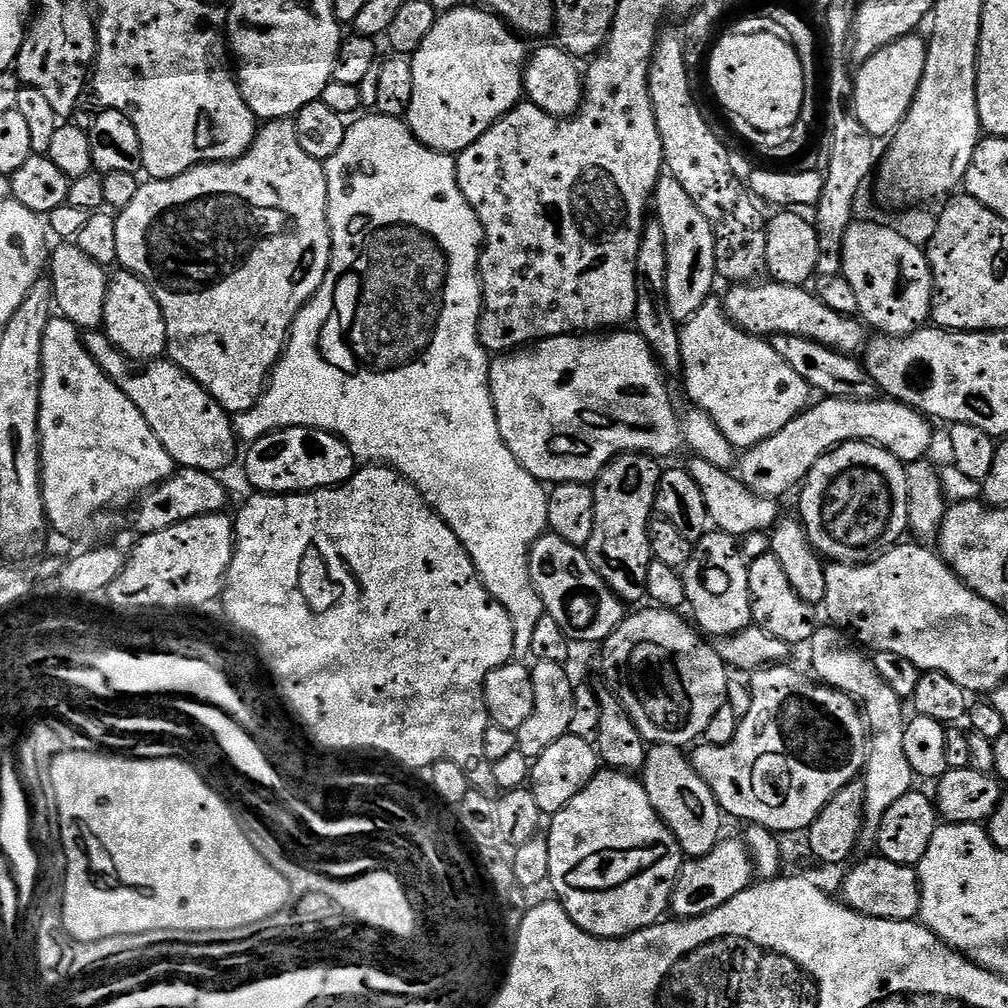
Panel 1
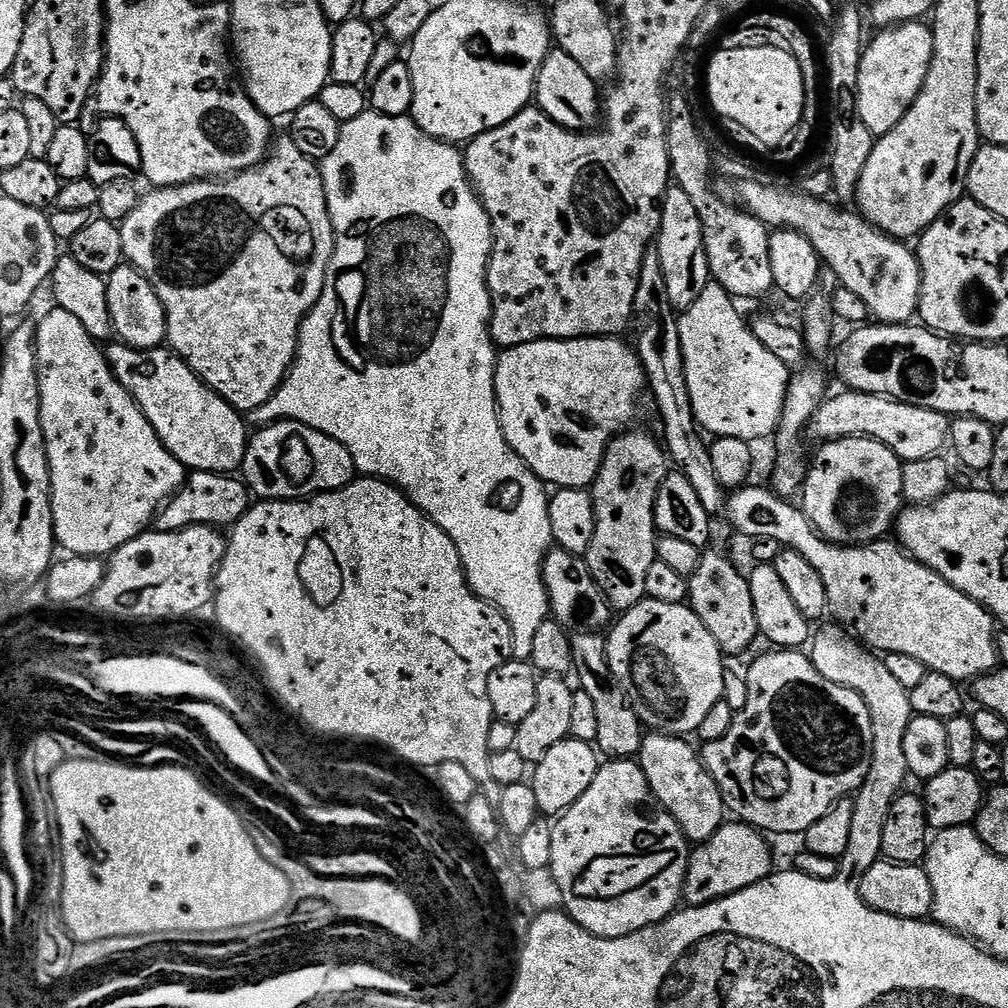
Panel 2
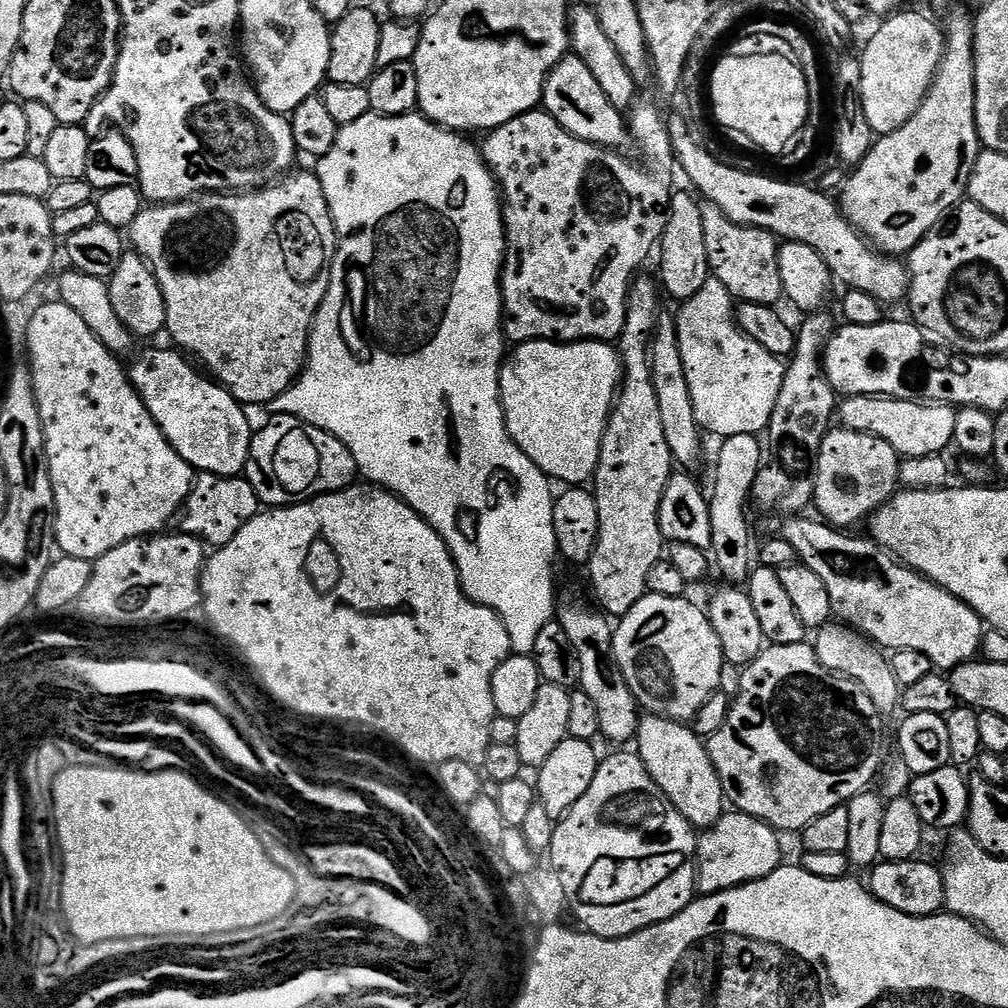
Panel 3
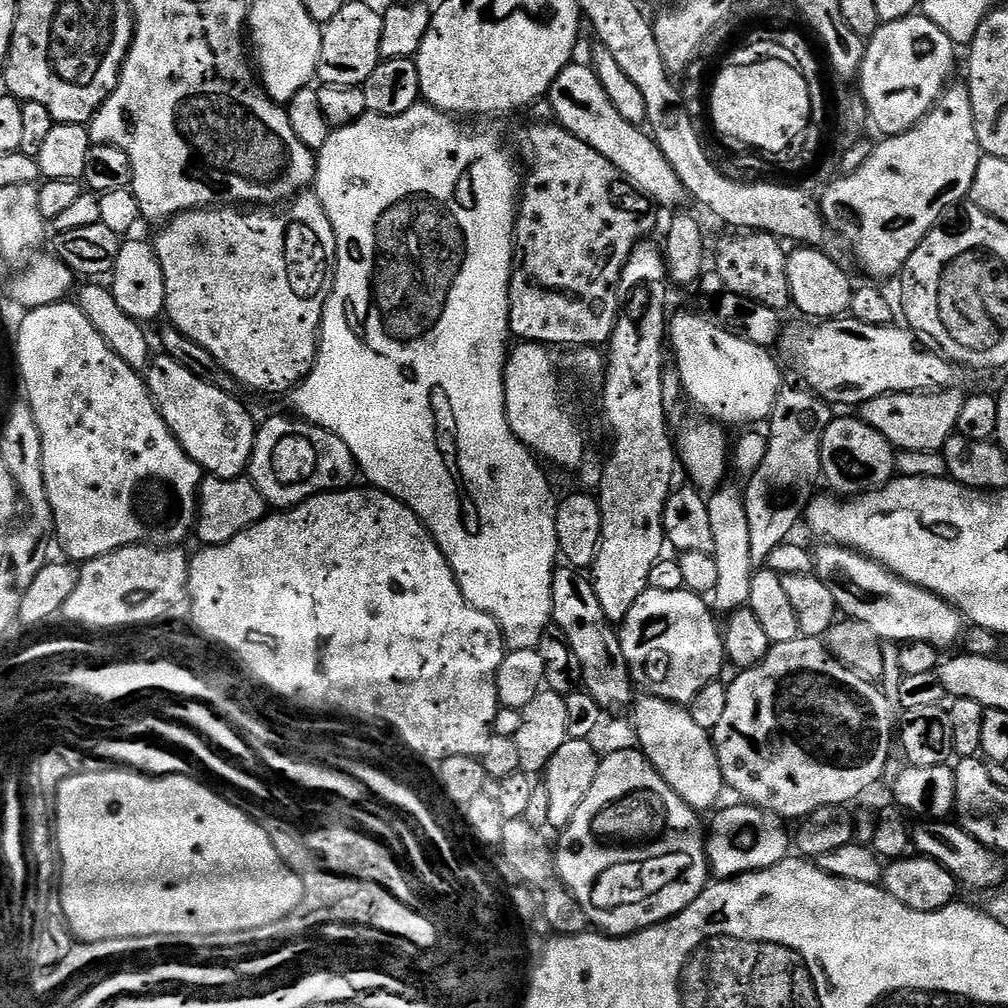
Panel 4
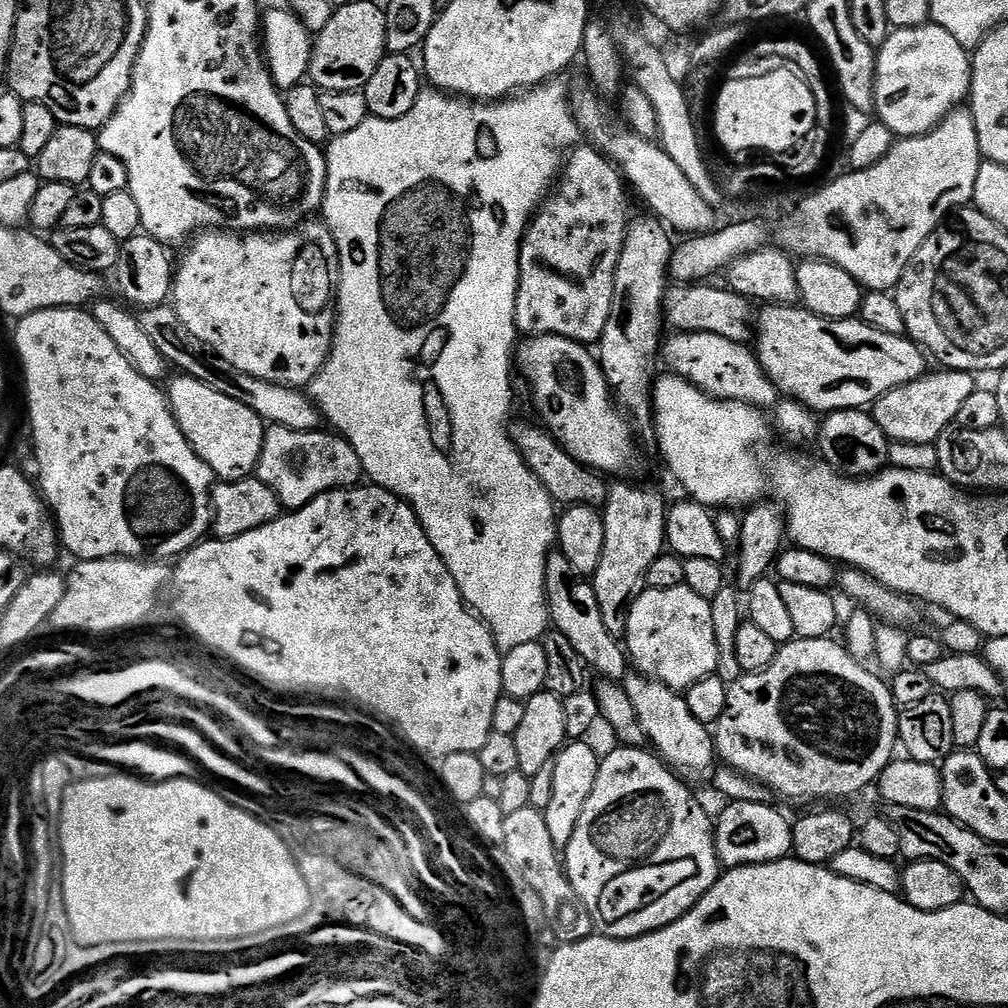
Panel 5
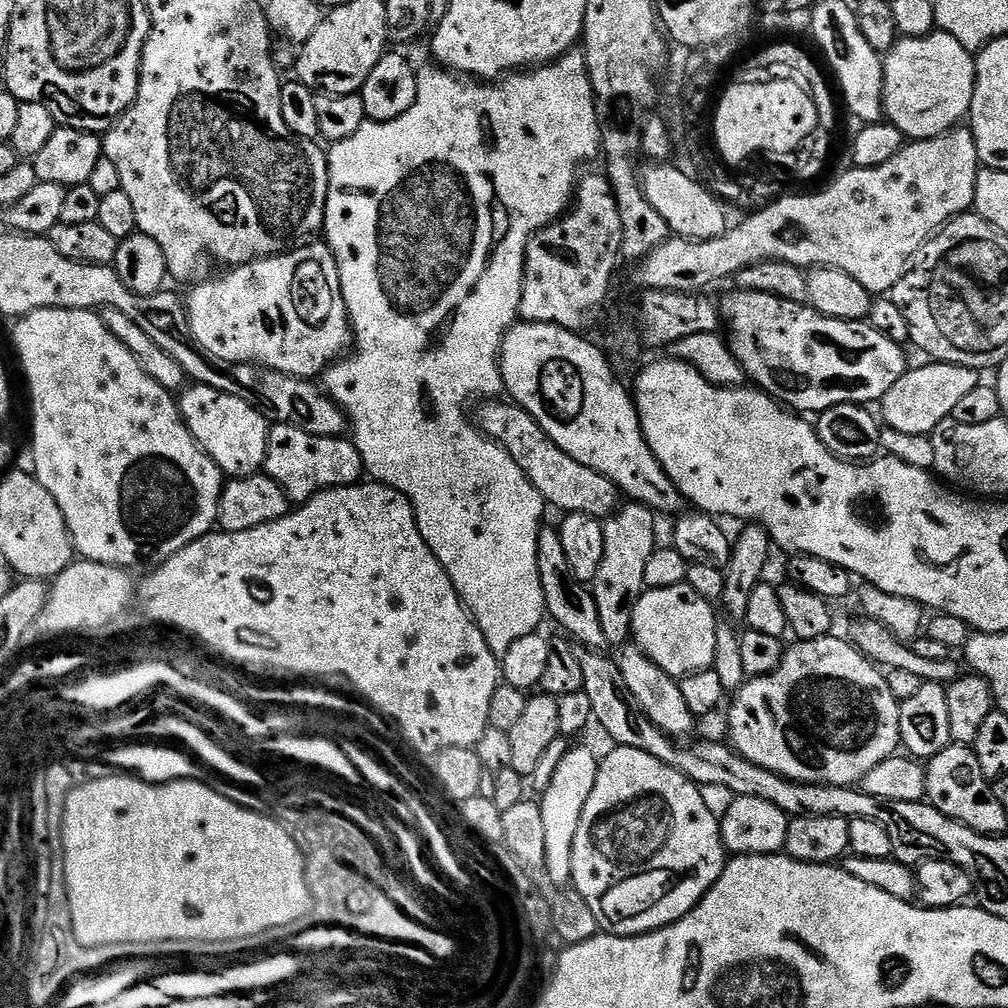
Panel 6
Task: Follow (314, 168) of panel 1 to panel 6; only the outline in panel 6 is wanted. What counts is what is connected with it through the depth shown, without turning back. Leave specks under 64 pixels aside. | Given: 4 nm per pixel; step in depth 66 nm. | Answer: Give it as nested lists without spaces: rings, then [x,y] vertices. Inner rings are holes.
[[[316,242],[293,247],[275,256],[263,256],[249,264],[229,267],[221,271],[224,272],[221,276],[205,278],[193,287],[196,289],[186,296],[190,330],[197,345],[211,359],[224,364],[253,363],[287,376],[316,378],[349,351],[354,337],[352,323],[348,321],[348,307],[340,289],[336,259],[327,243],[312,243]]]

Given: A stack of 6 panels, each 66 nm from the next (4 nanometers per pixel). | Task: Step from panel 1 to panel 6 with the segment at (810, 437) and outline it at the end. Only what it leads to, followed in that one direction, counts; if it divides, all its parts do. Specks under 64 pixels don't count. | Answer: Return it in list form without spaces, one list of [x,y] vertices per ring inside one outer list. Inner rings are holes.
[[[924,362],[921,368],[909,367],[890,390],[886,390],[882,401],[884,416],[882,420],[887,427],[902,434],[928,436],[941,427],[951,417],[954,406],[974,386],[981,383],[982,376],[977,369],[958,366],[957,364],[938,364]]]

